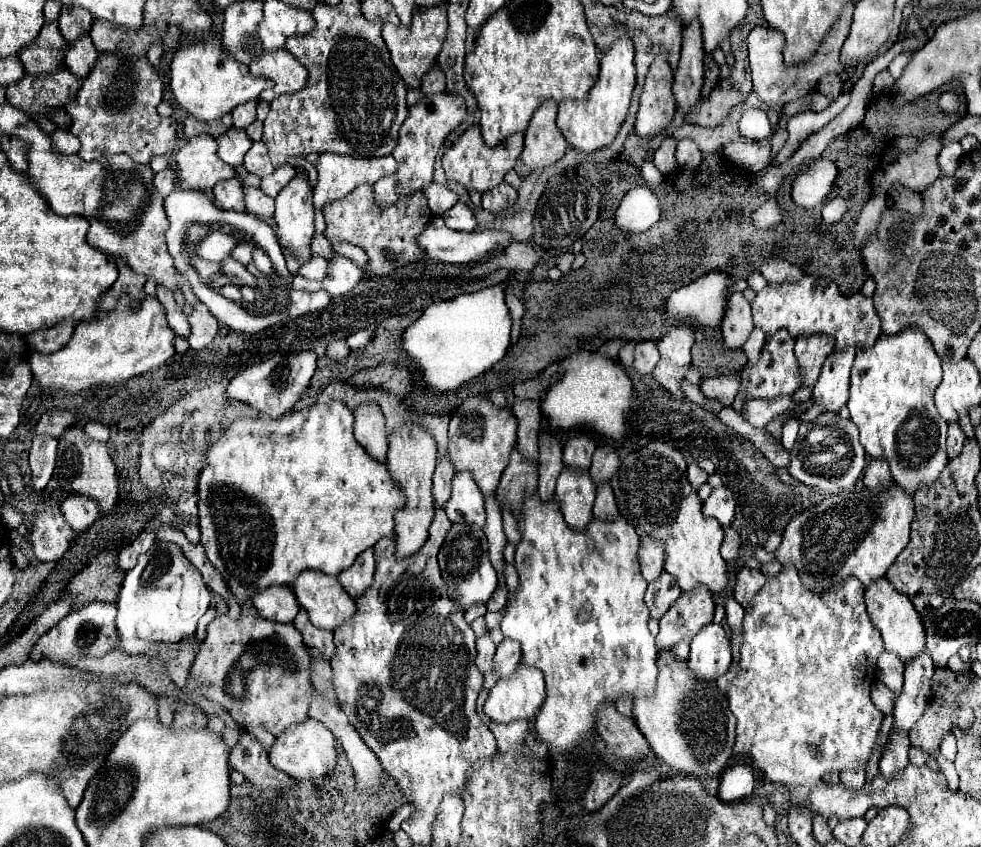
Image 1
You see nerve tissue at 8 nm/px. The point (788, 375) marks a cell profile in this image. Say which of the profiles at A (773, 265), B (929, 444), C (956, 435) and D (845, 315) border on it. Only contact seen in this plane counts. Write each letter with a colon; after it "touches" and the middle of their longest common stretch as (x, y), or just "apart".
A: apart
B: apart
C: apart
D: touches (786, 331)

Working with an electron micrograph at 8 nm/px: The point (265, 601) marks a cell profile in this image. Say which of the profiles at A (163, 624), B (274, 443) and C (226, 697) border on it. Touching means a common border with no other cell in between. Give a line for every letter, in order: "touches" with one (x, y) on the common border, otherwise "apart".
A: apart
B: touches (269, 587)
C: touches (272, 620)

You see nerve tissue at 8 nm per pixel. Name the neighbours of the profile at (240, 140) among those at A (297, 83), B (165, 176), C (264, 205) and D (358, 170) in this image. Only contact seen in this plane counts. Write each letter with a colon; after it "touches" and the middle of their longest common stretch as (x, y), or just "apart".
A: apart
B: apart
C: apart
D: apart

